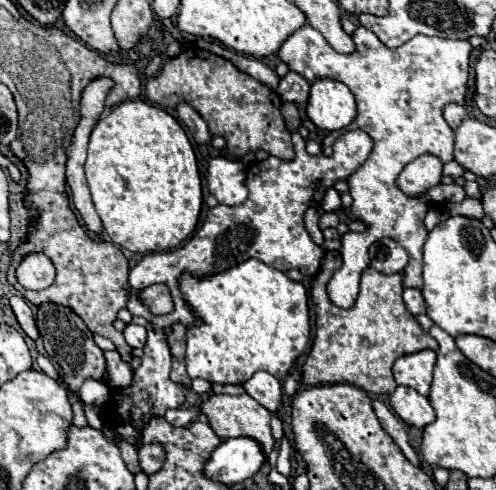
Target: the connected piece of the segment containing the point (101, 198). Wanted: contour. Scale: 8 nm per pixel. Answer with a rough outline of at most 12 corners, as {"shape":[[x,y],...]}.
{"shape":[[117,104],[85,174],[113,244],[177,248],[203,204],[163,108]]}

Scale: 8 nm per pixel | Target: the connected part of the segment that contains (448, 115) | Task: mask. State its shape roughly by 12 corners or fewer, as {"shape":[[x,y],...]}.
{"shape":[[459,104],[443,110],[447,124],[455,130],[469,112]]}

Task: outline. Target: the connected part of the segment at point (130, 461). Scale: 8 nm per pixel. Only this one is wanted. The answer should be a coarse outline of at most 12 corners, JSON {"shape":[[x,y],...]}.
{"shape":[[119,442],[121,456],[127,468],[137,474],[137,448],[127,442]]}

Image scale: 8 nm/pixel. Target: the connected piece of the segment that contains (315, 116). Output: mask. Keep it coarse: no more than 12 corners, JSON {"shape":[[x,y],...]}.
{"shape":[[315,80],[307,116],[321,130],[343,130],[357,116],[339,80]]}

